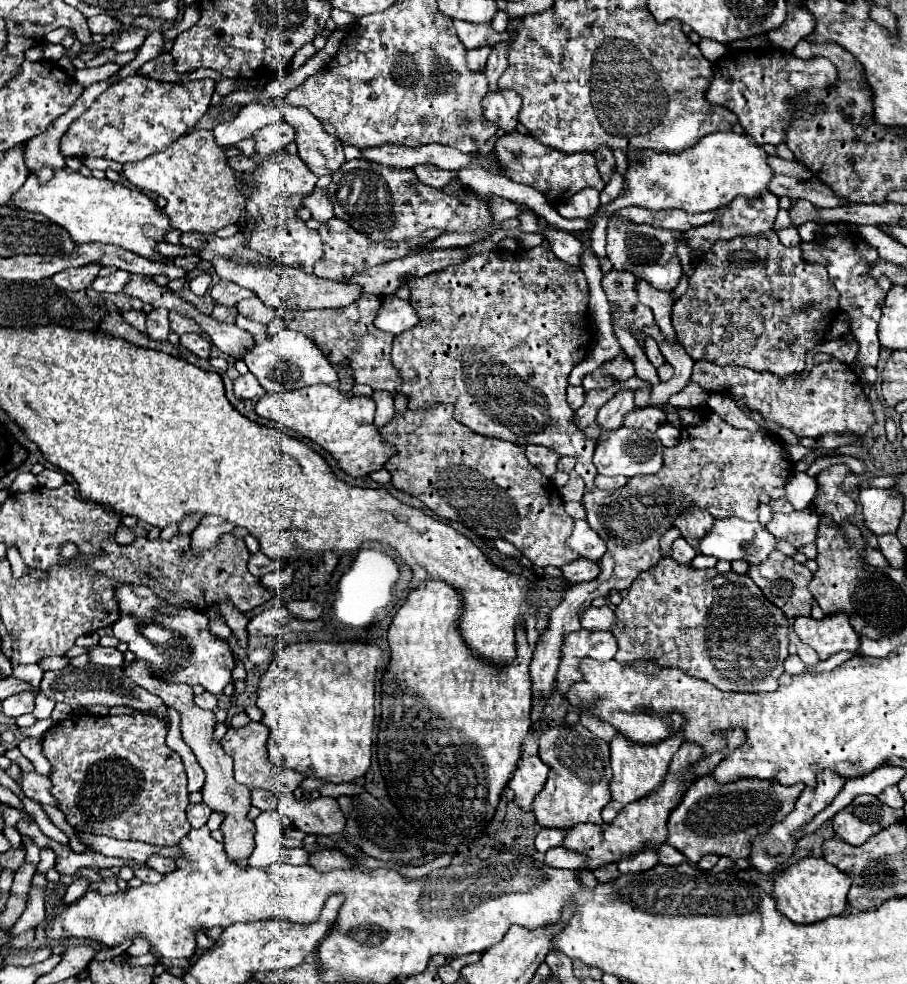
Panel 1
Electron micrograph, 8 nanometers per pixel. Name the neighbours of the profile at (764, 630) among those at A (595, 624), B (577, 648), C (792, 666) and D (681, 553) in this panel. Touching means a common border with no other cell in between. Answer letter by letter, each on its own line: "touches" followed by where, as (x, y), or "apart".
A: touches (613, 620)
B: touches (616, 642)
C: touches (783, 662)
D: touches (678, 562)

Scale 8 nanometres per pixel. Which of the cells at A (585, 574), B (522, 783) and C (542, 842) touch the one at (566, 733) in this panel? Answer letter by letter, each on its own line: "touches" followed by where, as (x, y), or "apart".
A: apart
B: touches (544, 783)
C: touches (554, 827)

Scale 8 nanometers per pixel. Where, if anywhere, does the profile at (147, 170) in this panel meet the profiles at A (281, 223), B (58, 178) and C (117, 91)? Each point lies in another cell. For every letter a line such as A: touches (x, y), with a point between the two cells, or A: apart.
A: touches (245, 197)
B: touches (169, 217)
C: touches (155, 152)

